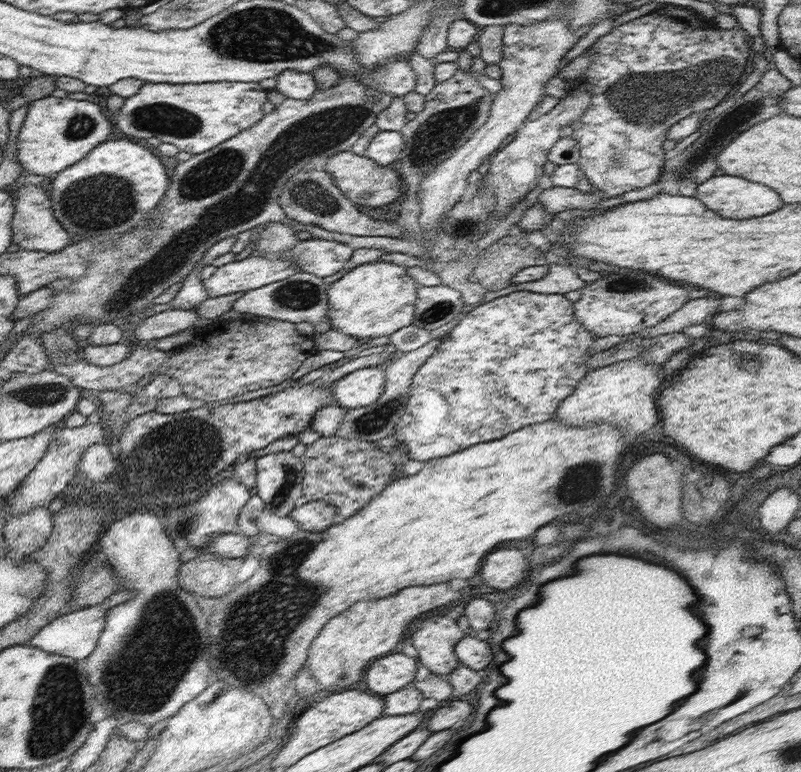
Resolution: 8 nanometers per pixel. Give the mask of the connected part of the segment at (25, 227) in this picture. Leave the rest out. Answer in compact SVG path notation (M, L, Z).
M18 181L11 189L15 198L15 211L11 222L12 240L20 248L41 250L42 253L58 253L71 243L68 231L53 215L49 195L40 185L20 184Z

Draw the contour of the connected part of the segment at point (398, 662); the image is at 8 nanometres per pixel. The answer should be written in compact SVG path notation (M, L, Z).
M395 651L372 661L366 671L366 686L378 694L392 694L414 682L420 662Z

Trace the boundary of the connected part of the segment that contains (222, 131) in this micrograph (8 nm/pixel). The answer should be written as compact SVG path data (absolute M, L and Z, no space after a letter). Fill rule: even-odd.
M145 82L134 96L125 98L118 116L111 120L131 139L156 136L162 142L174 144L180 151L197 155L258 124L264 116L262 105L268 101L267 91L258 82Z

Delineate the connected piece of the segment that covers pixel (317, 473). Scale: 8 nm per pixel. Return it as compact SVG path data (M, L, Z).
M341 436L321 437L307 446L300 456L304 465L302 497L297 505L316 500L325 500L335 506L336 524L344 523L346 518L354 516L356 511L374 496L378 496L391 483L390 476L395 469L388 453L384 453L372 442L365 440L346 440Z

